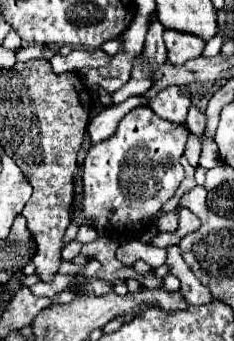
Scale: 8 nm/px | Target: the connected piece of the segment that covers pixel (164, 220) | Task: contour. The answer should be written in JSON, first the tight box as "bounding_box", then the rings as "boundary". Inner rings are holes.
{"bounding_box":[158,213,178,233],"boundary":[[[166,213],[162,215],[158,222],[160,232],[174,233],[178,229],[178,215],[176,213]]]}

